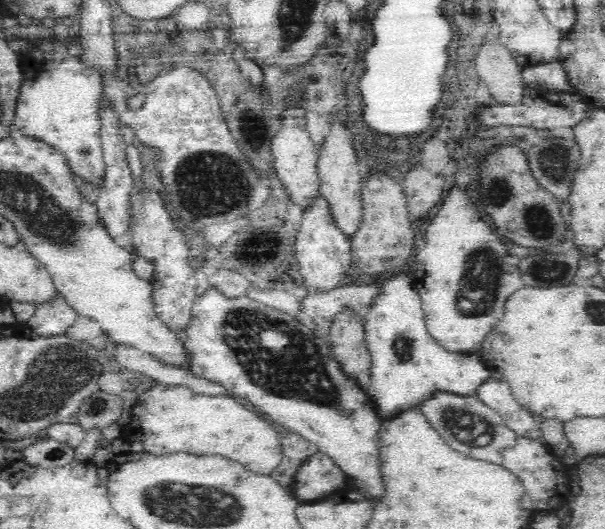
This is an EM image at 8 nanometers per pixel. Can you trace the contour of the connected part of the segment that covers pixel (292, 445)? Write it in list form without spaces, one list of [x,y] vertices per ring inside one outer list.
[[[276,424],[274,427],[281,427],[281,429],[277,429],[281,434],[281,448],[282,448],[282,458],[281,463],[277,465],[277,468],[273,473],[271,473],[271,477],[284,487],[285,489],[291,491],[291,493],[295,492],[295,475],[301,470],[303,463],[305,463],[306,459],[309,459],[311,455],[319,452],[319,449],[309,441],[306,441],[304,438],[301,438],[297,433],[285,432],[282,426],[277,426]]]

